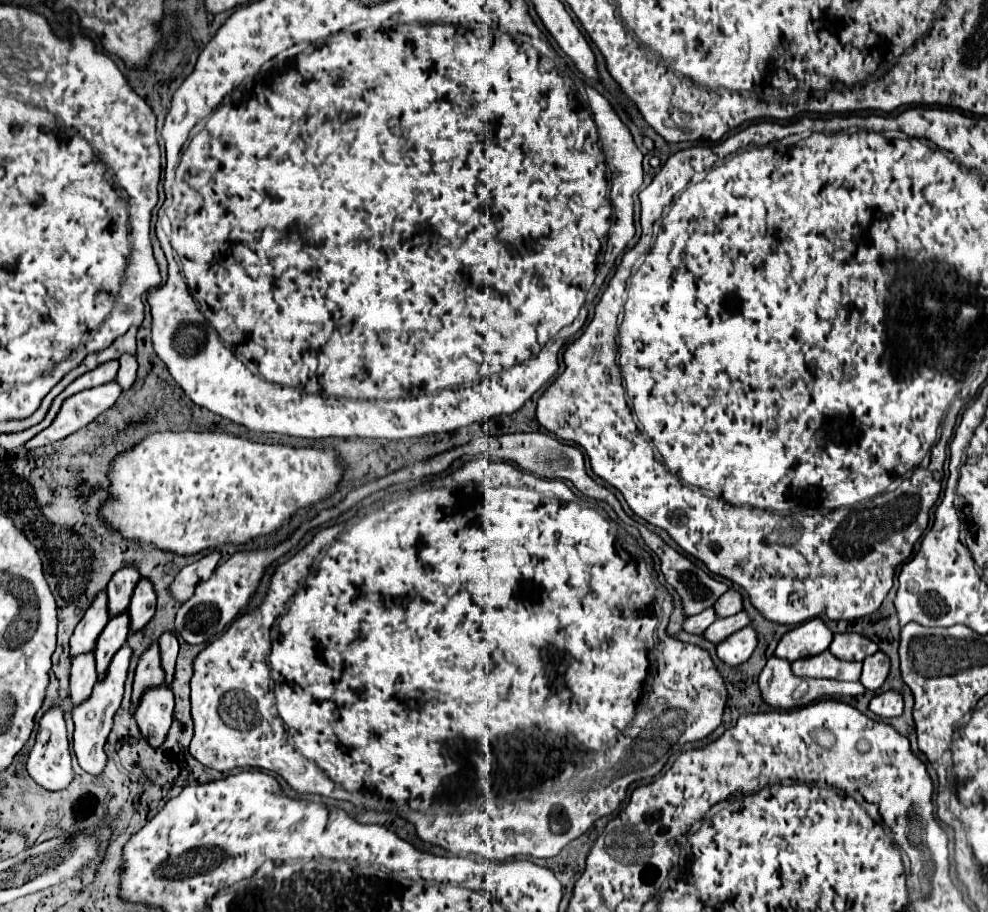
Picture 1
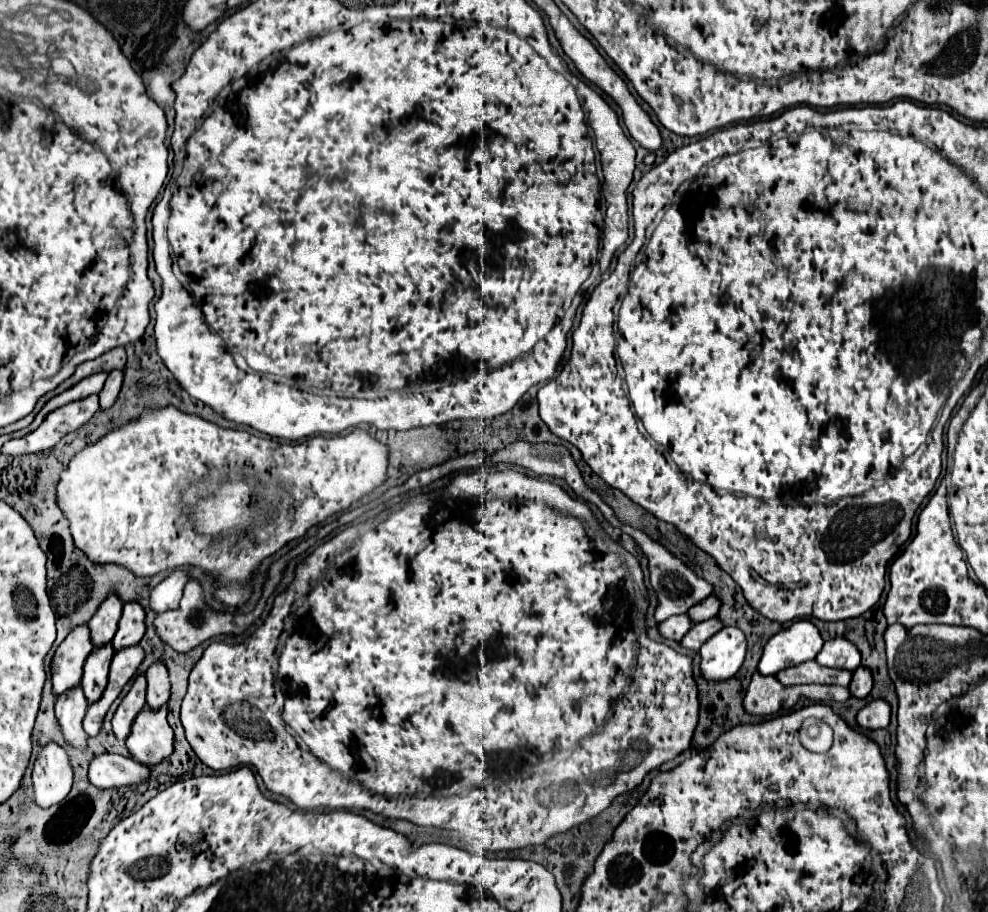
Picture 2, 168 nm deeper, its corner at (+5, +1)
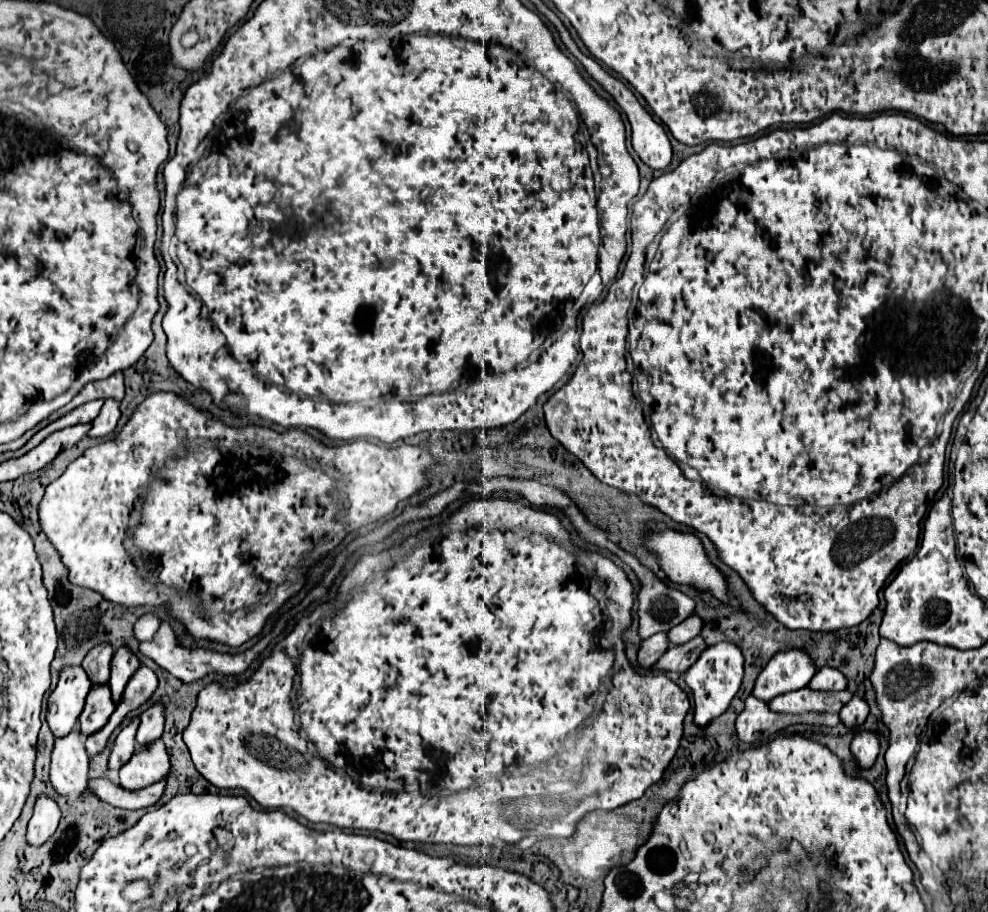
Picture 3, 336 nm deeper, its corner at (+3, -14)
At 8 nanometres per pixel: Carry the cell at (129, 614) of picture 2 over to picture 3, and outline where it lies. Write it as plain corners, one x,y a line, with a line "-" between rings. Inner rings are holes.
120,647
112,657
112,671
110,671
110,691
114,703
118,703
128,679
134,675
134,671
140,667
138,657
130,651
130,647

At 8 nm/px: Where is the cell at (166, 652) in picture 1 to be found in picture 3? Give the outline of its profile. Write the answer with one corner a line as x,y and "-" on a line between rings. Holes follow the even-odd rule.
154,703
150,709
146,709
140,715
140,719
142,719
142,723
138,727
136,741
138,741
138,745
148,745
148,743
156,741
164,731
164,705

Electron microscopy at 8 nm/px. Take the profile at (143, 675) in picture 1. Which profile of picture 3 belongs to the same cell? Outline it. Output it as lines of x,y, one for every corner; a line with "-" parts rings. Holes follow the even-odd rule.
134,717
126,727
122,727
122,731
118,733
112,753
110,753
110,761
108,767
110,769
120,769
122,765
126,765
132,757
132,753
136,751
136,731
138,731
140,719

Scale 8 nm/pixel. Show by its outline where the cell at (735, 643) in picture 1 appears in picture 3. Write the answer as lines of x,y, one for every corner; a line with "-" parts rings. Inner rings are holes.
716,643
700,655
700,659
686,673
686,683
692,689
692,697
694,697
694,723
696,725
700,727
708,725
712,719
716,719
728,709
732,697
740,689
742,675
744,675
744,657
742,657
742,651
734,643

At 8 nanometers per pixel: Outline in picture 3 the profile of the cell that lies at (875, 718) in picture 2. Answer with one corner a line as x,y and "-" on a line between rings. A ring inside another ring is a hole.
860,731
860,733
856,733
850,749
852,749
852,755
858,759
860,767
872,767
876,761
876,755
880,751
880,741
878,741
876,733

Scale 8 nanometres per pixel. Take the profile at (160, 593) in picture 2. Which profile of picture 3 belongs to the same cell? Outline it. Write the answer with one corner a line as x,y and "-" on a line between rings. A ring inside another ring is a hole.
146,613
144,617
140,617
134,625
134,635
138,641
148,641
148,639
154,639
156,631
158,631
158,625
160,625
160,617
158,613

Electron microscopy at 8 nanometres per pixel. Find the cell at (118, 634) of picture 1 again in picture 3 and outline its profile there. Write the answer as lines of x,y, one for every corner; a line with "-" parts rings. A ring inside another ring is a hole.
92,685
88,697
86,697
86,707
80,713
80,727
82,727
82,735
86,737
88,733
92,735
94,731
98,731
98,727
104,727
104,723
108,723
108,717
112,715
116,703
110,697
110,689
108,685

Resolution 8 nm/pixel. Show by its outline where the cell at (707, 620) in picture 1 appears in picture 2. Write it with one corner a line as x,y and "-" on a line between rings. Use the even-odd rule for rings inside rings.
686,614
670,616
668,620
664,620
664,622
658,624
658,632
660,632
664,638
676,640
676,642
680,642
682,636
684,636
690,628
692,628
692,622
690,622
690,618
688,618

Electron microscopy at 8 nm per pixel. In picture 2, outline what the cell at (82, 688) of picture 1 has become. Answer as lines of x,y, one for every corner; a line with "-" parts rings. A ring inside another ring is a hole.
76,686
70,694
56,700
56,720
64,734
66,744
76,750
86,750
86,732
82,730
82,718
86,714
88,702
82,694
82,688

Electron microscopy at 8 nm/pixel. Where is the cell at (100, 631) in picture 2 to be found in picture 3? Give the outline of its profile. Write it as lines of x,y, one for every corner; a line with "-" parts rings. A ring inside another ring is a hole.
100,643
94,649
88,651
88,655
84,657
84,671
88,673
90,681
96,683
108,683
108,675
110,675
110,659
114,655
114,649
110,643

